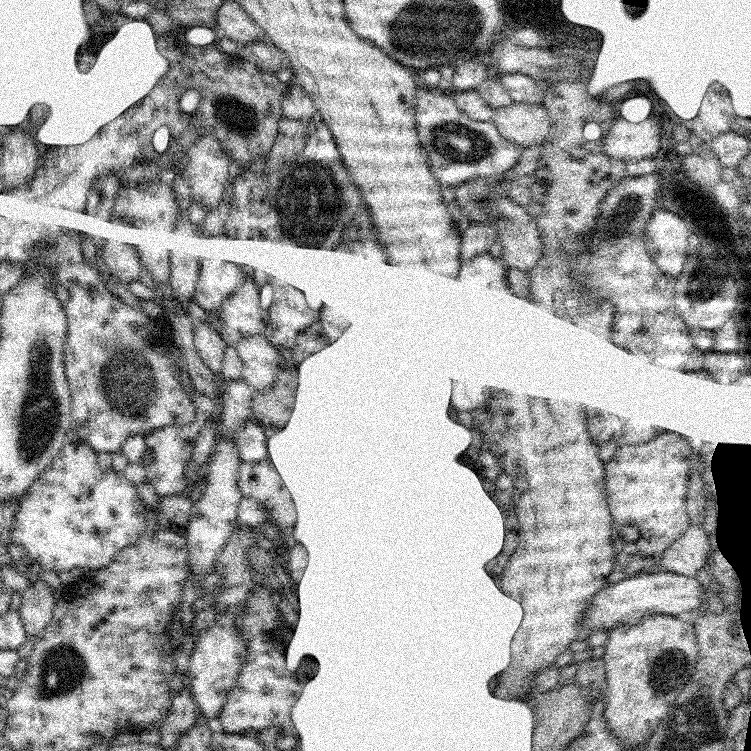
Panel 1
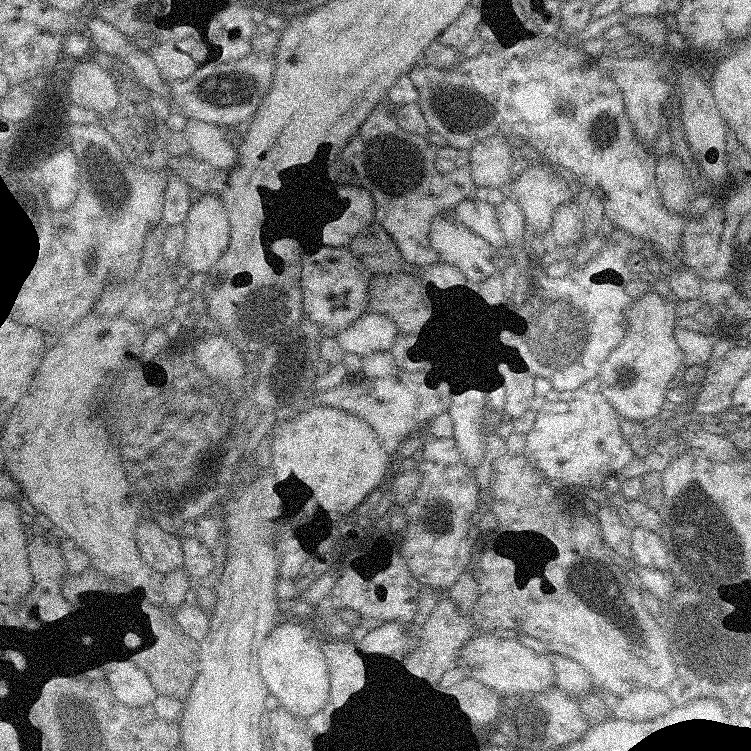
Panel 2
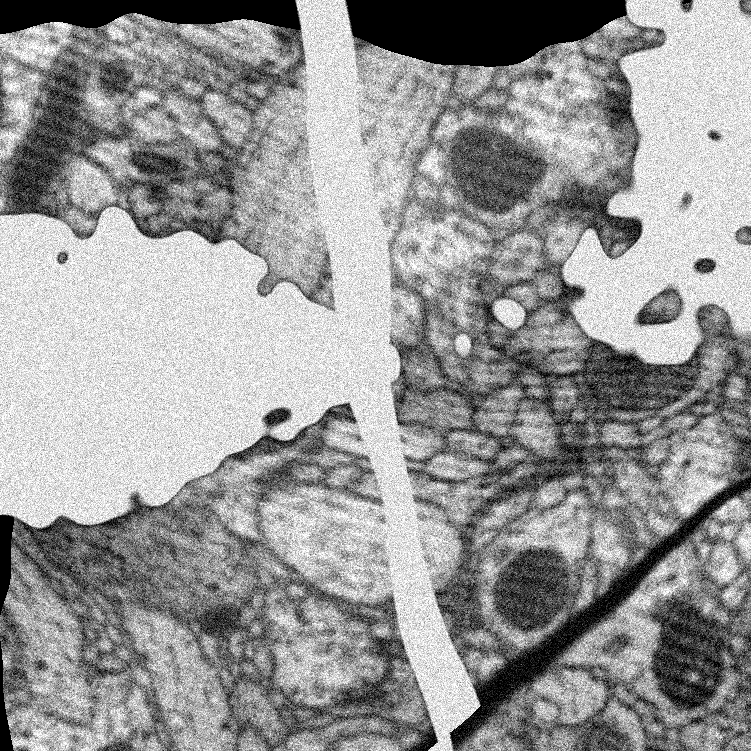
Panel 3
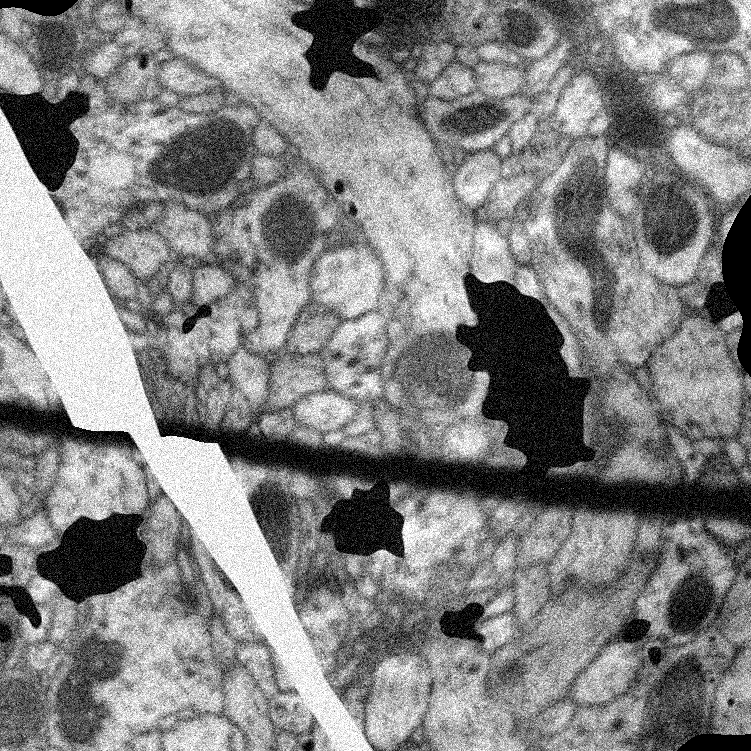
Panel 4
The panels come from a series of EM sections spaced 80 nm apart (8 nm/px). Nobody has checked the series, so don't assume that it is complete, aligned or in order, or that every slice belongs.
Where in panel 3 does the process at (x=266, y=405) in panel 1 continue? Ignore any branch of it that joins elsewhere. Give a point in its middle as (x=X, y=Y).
(x=438, y=411)

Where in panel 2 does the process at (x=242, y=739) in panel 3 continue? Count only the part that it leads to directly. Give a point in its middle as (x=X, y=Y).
(x=176, y=586)

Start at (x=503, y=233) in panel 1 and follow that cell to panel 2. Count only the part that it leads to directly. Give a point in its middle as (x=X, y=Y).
(x=175, y=205)

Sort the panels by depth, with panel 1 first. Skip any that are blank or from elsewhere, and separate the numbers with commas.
1, 2, 4, 3

